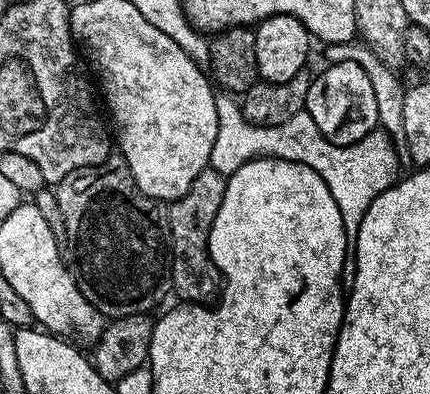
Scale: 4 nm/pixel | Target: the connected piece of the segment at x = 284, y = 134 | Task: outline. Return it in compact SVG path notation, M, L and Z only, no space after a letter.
M223 91L216 93L216 110L218 111L218 135L214 135L214 147L210 151L208 164L214 171L230 175L238 171L246 163L257 157L277 157L283 161L302 163L318 175L322 175L324 185L330 187L330 195L338 203L340 224L350 235L355 235L362 225L362 215L366 215L366 207L396 184L401 172L400 161L396 158L396 149L392 141L381 131L367 133L358 143L353 145L335 145L326 140L322 131L318 131L318 123L310 119L307 111L294 115L294 119L286 119L280 125L259 126L256 137L256 150L244 149L244 128L246 122L242 105L233 94Z

